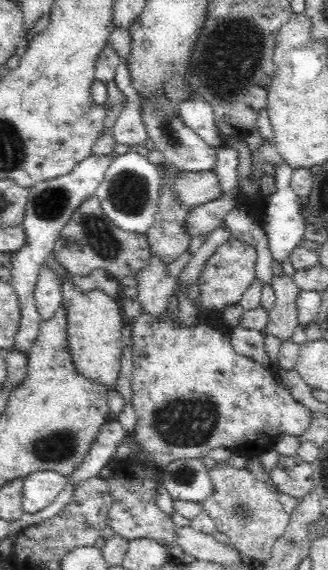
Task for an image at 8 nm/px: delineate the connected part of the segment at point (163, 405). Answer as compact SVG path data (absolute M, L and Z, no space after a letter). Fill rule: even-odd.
M234 237L229 238L222 246L218 246L216 252L212 253L212 256L209 256L205 262L204 268L201 270L201 275L197 280L200 294L198 294L198 296L188 296L188 304L192 304L192 320L184 320L184 316L180 316L180 308L176 306L173 301L173 305L169 306L163 315L152 317L152 315L148 315L148 312L144 311L139 318L130 323L133 336L133 347L131 350L134 362L133 371L131 372L131 387L133 393L130 403L137 417L132 434L135 436L138 447L140 447L140 452L138 452L138 454L132 454L126 459L108 461L106 466L112 470L112 476L110 476L110 478L102 478L102 476L98 474L98 477L108 483L108 491L110 491L110 496L112 497L112 504L110 508L108 508L106 516L107 525L114 530L116 535L120 535L128 541L138 538L150 539L159 542L165 547L170 546L170 544L176 540L177 526L172 521L171 516L164 514L155 503L157 501L156 488L160 486L160 480L157 480L156 477L158 476L158 471L154 470L162 470L167 464L170 464L170 462L174 460L204 457L208 455L213 448L225 448L231 450L235 455L239 454L240 456L251 458L256 455L261 455L272 448L274 441L276 441L280 434L292 434L292 436L303 437L306 428L308 428L308 424L310 424L311 410L294 400L294 397L288 392L288 388L278 380L275 372L270 371L270 369L264 367L264 365L256 363L254 360L251 360L251 358L239 356L239 354L234 352L230 344L230 332L232 332L233 327L228 324L228 320L224 320L224 312L228 312L228 308L232 308L232 304L240 302L241 296L252 284L252 281L256 279L256 261L257 252L252 245L246 243L244 240L239 240Z

